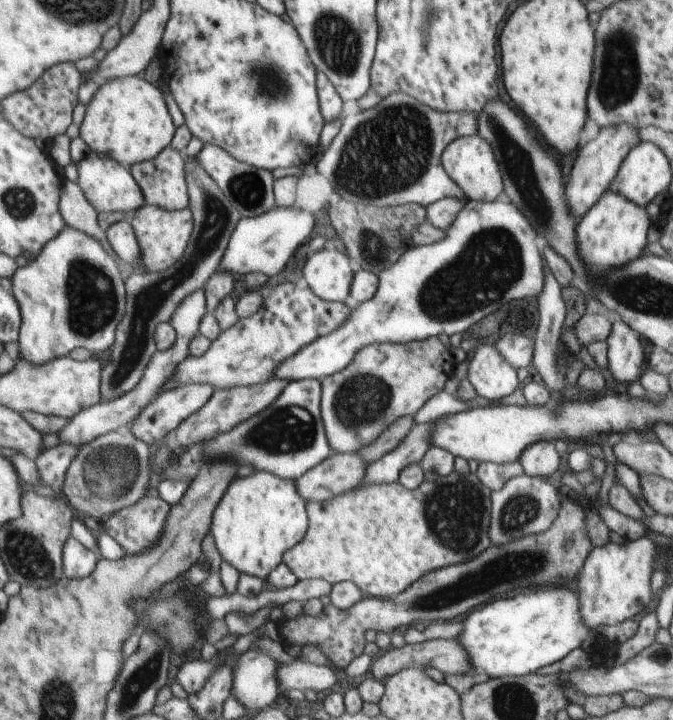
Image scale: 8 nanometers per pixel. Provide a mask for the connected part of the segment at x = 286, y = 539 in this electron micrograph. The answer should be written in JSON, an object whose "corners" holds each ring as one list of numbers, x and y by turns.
{"corners":[[270,471,236,476,212,517,210,533,222,559,240,573,257,576,266,582,268,573,283,562,283,554,304,538,309,525,306,503,295,479,283,479]]}

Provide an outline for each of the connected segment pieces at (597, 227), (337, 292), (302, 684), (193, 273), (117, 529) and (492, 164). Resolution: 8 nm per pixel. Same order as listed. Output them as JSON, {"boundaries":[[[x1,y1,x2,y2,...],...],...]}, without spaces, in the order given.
{"boundaries":[[[607,189,596,204,580,217,575,228,579,252,589,273,601,277,610,269,637,259,646,246,646,235,653,222,645,207,628,200,623,194]],[[322,249,308,256,303,276,310,289,325,301,350,301,352,261,340,250]],[[299,658,294,659,293,664,289,666,278,665,275,670,275,679,278,693,294,688,303,692,314,690,317,693,340,686,336,673,329,666,302,663]],[[195,157,185,164,187,187,189,188,189,209,193,214,193,231,185,253,162,272,146,273,135,270,125,282,126,308,121,324,116,330,110,364,102,369,100,390,102,401,111,401,130,392,143,377,150,359,157,351,155,330,159,324,171,320,174,309,184,297,196,289,202,289,206,281,217,271,230,237,242,218,218,186,201,169]],[[147,494,131,507,124,507,116,511,106,522,101,523,100,528,101,531,110,534,126,554,132,556,141,555,152,547,156,547,161,540,170,509,171,506,162,497]],[[470,135,453,140,441,152,441,165,446,174,462,189,467,200,490,203,504,194,503,180,499,164,493,150,480,135]]]}

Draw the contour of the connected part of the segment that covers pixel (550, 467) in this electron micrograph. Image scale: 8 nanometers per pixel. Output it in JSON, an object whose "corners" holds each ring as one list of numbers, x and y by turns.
{"corners":[[550,442,536,443,526,448,518,462,522,465,524,475,547,479,558,470,560,460,554,442]]}

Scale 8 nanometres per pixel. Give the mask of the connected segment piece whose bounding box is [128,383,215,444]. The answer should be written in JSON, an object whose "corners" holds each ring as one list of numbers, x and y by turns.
{"corners":[[208,383,178,385,175,388,170,388,170,390,164,391,163,394,158,395,154,400,150,401,147,406,141,410,128,430,146,444,150,444,150,442,159,444,168,432,176,430,177,426,186,417,194,414,194,412,202,408,206,402,209,402,214,391,215,388]]}

